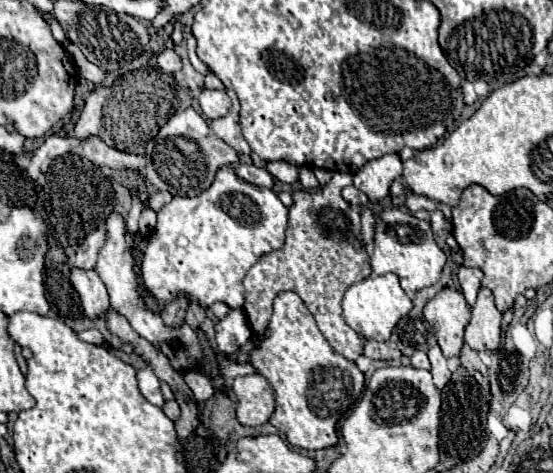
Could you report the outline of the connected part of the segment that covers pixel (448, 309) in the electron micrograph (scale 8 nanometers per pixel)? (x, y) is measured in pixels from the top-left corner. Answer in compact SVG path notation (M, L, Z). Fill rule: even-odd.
M454 288L440 290L424 306L424 316L434 328L434 336L444 356L460 356L464 346L464 328L470 322L470 306L466 304L464 294Z

